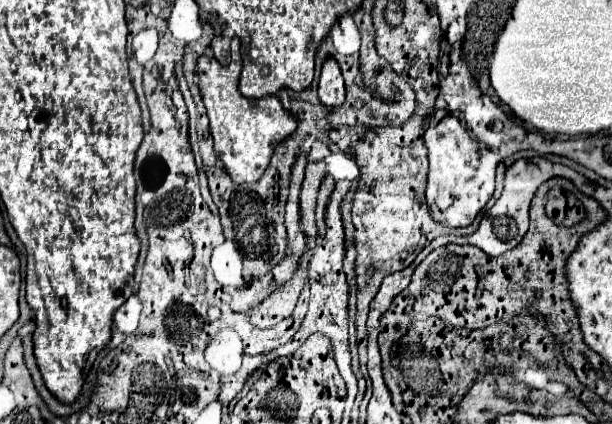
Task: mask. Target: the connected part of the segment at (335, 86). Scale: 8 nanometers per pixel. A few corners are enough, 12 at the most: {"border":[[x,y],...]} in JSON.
{"border":[[324,60],[318,96],[324,106],[344,102],[338,62]]}

